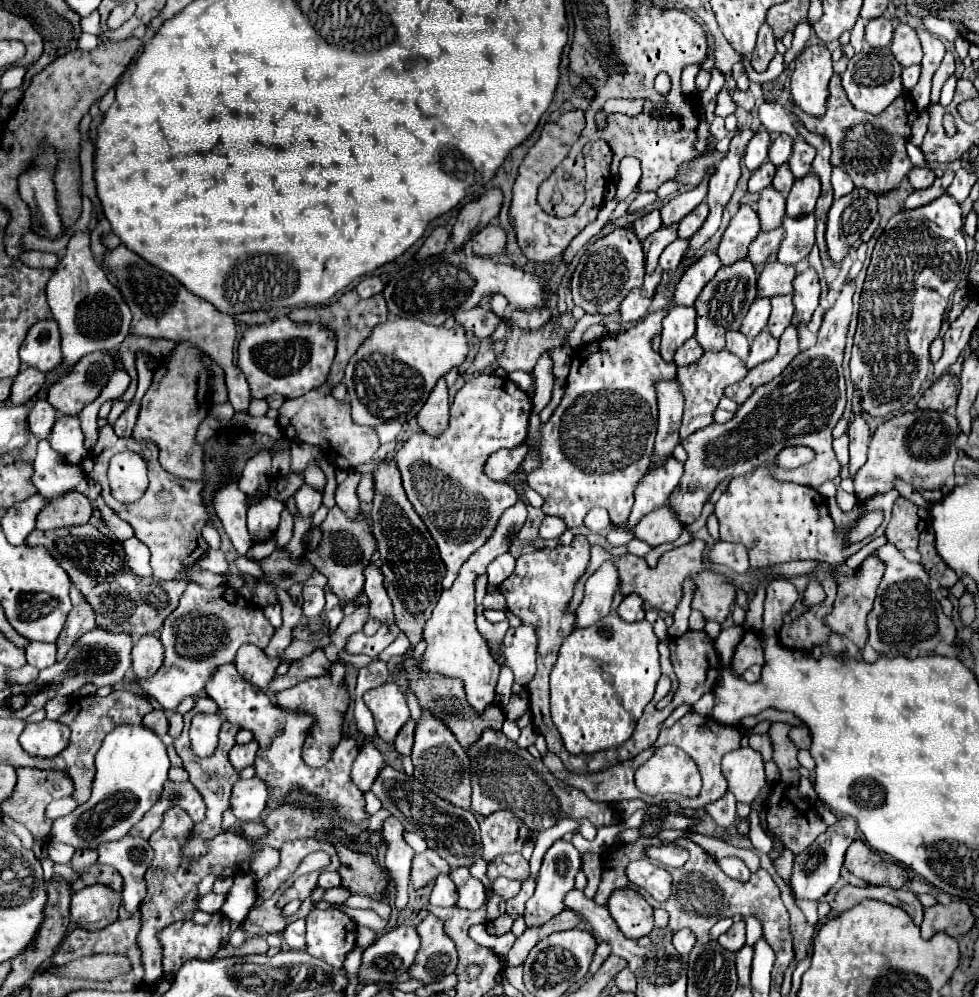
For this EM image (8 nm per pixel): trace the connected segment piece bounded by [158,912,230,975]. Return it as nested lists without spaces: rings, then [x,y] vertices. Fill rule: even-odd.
[[[214,912],[212,914],[212,920],[208,924],[196,924],[192,920],[184,920],[184,922],[176,922],[168,928],[164,928],[159,933],[158,937],[162,944],[162,966],[165,974],[175,974],[178,968],[192,960],[192,958],[198,958],[198,960],[210,960],[218,948],[226,942],[230,934],[230,920],[222,914],[222,912]]]

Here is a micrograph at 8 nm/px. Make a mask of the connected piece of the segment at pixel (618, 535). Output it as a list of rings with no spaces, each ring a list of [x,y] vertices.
[[[610,530],[608,534],[606,534],[606,540],[608,540],[608,544],[610,546],[622,546],[622,544],[626,544],[628,540],[632,540],[634,536],[630,534],[630,532],[626,532],[626,530]]]

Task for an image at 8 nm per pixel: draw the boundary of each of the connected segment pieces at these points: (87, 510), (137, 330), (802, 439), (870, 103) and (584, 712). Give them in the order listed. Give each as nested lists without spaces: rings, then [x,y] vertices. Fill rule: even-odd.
[[[70,492],[44,508],[40,512],[40,518],[36,520],[38,530],[52,530],[52,528],[62,528],[62,526],[80,526],[88,524],[92,518],[92,504],[86,496],[80,492]]]
[[[124,244],[110,250],[104,256],[104,266],[112,268],[116,272],[120,292],[130,306],[134,320],[132,320],[132,334],[138,336],[152,336],[152,338],[168,338],[174,342],[190,342],[200,352],[208,354],[218,362],[226,372],[226,386],[228,386],[228,400],[234,406],[236,414],[248,414],[250,406],[250,386],[240,374],[240,368],[232,360],[232,346],[236,340],[236,328],[234,318],[230,314],[224,314],[216,310],[214,304],[208,300],[192,294],[186,290],[174,276],[168,272],[156,270],[156,266],[142,260],[138,254],[128,250]]]
[[[846,284],[836,304],[824,316],[818,342],[812,348],[800,352],[772,382],[758,386],[730,422],[712,424],[682,440],[682,446],[688,454],[684,464],[684,480],[680,482],[684,494],[676,494],[674,498],[678,500],[670,500],[670,506],[676,510],[678,504],[684,504],[684,526],[692,524],[700,516],[704,502],[724,478],[738,478],[758,470],[760,466],[766,466],[768,472],[772,472],[770,476],[776,480],[796,482],[808,488],[818,488],[822,482],[838,478],[840,462],[832,450],[832,430],[846,406],[842,354],[852,314],[852,294],[854,286]],[[786,444],[806,444],[816,452],[816,460],[792,470],[778,468],[776,456],[782,448],[786,448]]]
[[[866,48],[848,60],[848,68],[842,74],[842,88],[846,90],[848,100],[854,104],[854,108],[870,114],[880,114],[900,94],[904,94],[904,86],[900,82],[900,70],[902,66],[896,62],[890,48]]]
[[[610,612],[608,618],[592,624],[590,628],[574,630],[568,640],[564,640],[550,674],[550,712],[552,722],[570,754],[590,754],[614,748],[632,736],[636,720],[640,718],[646,704],[654,698],[656,682],[660,678],[656,646],[658,638],[654,636],[652,624],[648,624],[648,620],[628,624],[620,620],[616,612]]]

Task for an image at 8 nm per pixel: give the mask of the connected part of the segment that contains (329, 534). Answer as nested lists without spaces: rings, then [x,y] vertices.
[[[338,506],[330,508],[328,518],[308,532],[306,558],[328,578],[328,586],[340,600],[356,598],[364,588],[364,570],[370,564],[370,558],[376,554],[376,540],[368,530],[368,518],[360,510],[358,518],[348,518]]]

